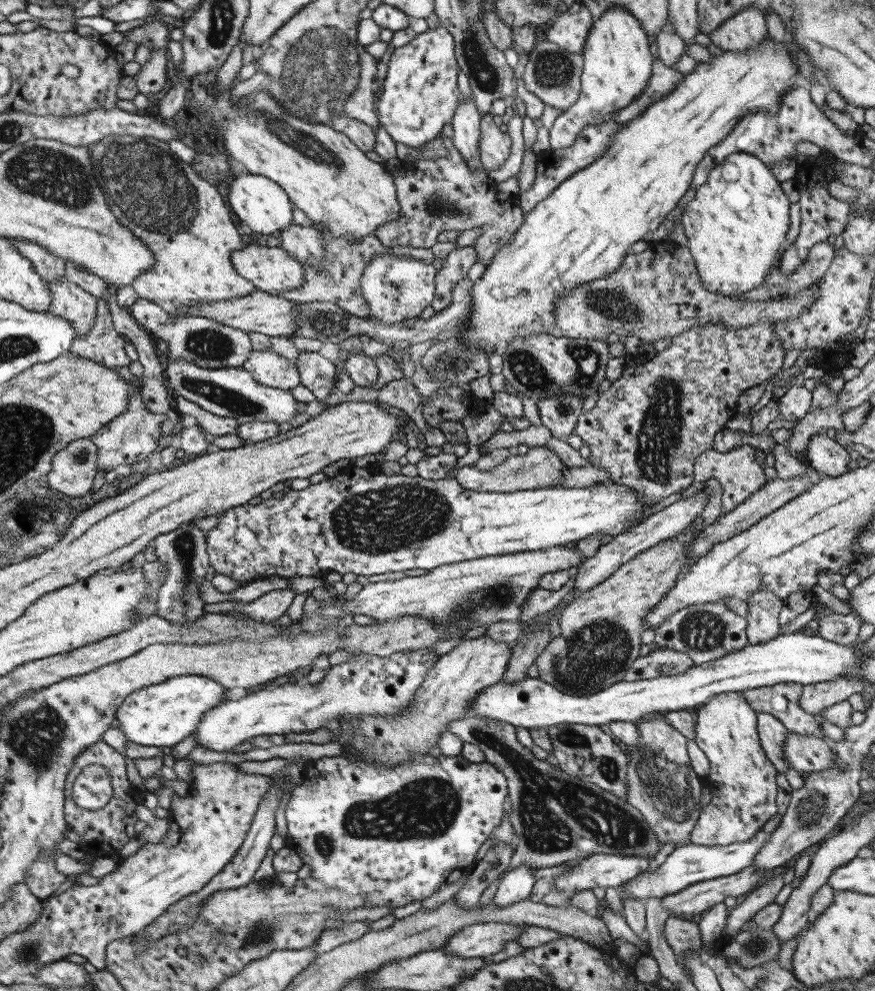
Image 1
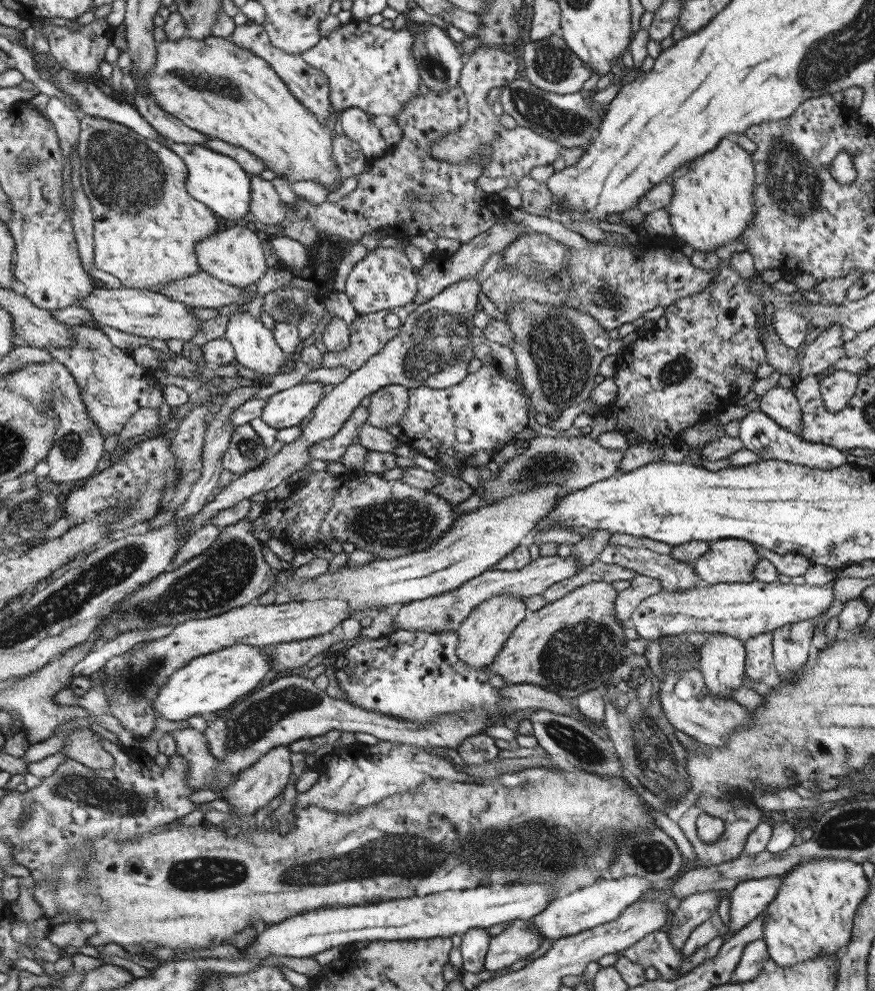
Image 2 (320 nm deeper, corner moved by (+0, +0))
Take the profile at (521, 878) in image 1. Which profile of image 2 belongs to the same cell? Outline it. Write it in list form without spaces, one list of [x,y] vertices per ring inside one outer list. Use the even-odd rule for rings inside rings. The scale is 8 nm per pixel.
[[[473,928],[460,935],[459,952],[463,958],[462,972],[483,971],[483,958],[488,949],[490,936],[484,928]]]

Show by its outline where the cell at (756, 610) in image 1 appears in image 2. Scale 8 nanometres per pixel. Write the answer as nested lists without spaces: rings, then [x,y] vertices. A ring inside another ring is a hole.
[[[738,538],[708,542],[708,549],[692,562],[692,569],[702,584],[751,582],[750,575],[758,561],[755,545]]]

